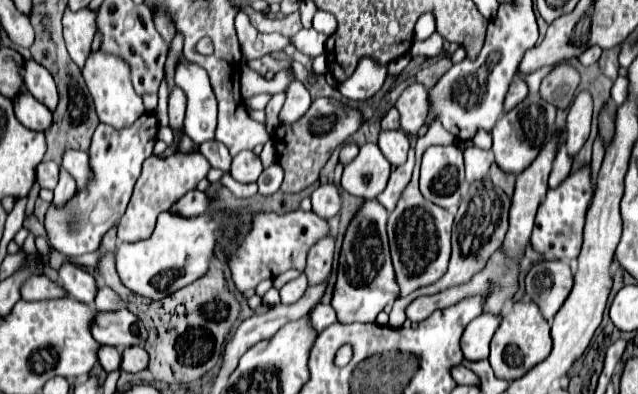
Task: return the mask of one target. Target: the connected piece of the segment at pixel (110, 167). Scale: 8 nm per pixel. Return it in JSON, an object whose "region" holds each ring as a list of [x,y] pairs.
{"region":[[[143,113],[131,127],[125,129],[113,129],[109,125],[97,127],[89,147],[95,181],[83,193],[77,193],[63,209],[57,209],[53,205],[49,207],[45,217],[45,229],[51,247],[69,257],[93,253],[99,247],[101,237],[125,213],[125,207],[133,193],[133,185],[139,179],[141,165],[147,157],[153,155],[153,145],[159,131],[157,127],[159,121],[153,113]]]}

